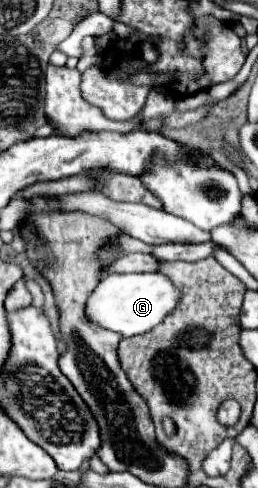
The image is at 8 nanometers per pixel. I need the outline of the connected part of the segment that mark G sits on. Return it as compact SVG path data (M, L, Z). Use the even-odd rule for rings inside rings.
M131 272L131 274L109 274L93 290L87 300L87 316L99 326L107 326L123 336L139 336L163 322L181 302L181 290L159 272Z

